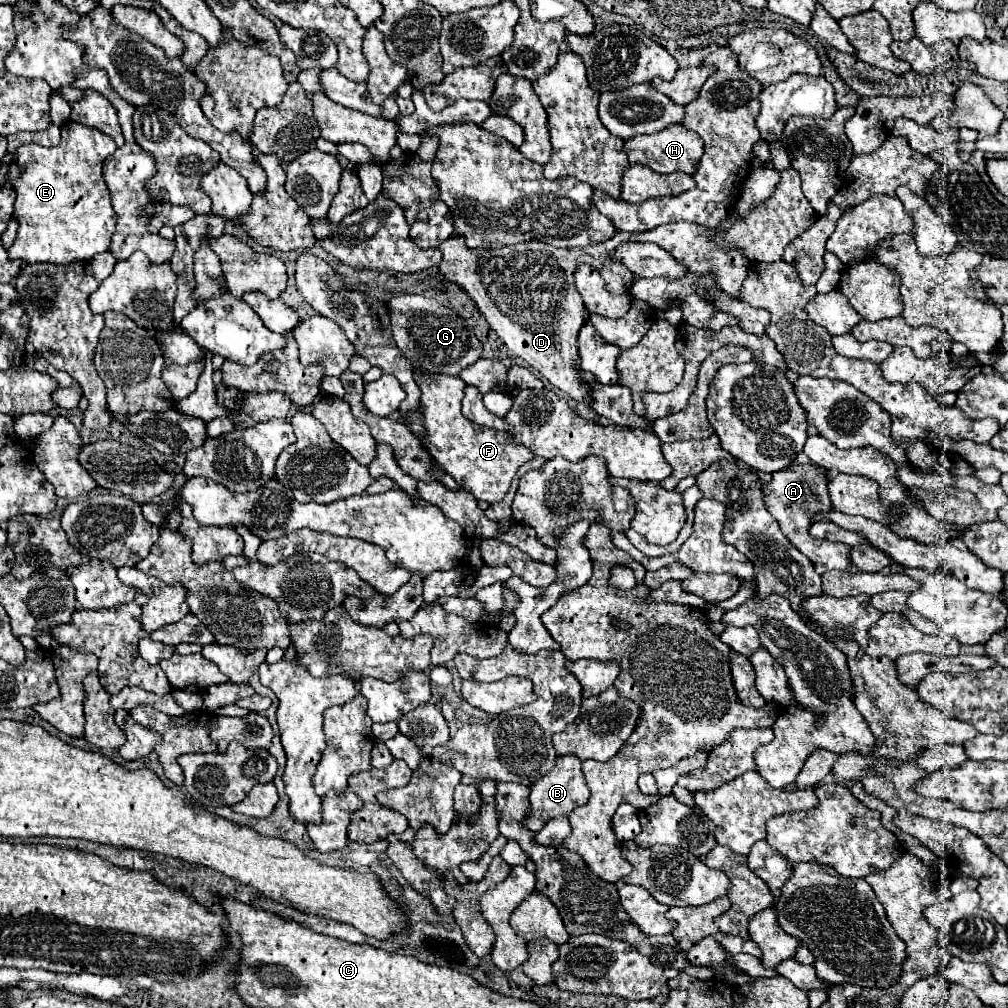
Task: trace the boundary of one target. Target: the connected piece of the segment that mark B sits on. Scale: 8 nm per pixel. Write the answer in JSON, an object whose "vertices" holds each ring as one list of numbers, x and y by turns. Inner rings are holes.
{"vertices":[[562,755,556,759,556,765,530,787,530,811,526,813,522,825,528,827,530,831,538,833,550,821,552,817,558,815,568,815,572,809,586,805,590,797,590,789,586,785,584,773,582,773,582,761,576,755]]}

